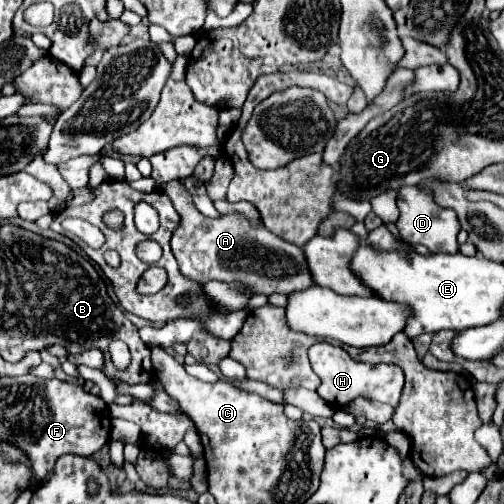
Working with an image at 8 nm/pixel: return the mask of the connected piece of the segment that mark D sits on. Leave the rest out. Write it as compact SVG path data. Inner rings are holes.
M416 186L400 188L398 208L400 208L400 218L396 222L396 228L402 240L410 244L424 244L430 252L458 252L456 236L460 232L460 222L458 222L458 216L450 208L436 206L432 202L432 196L424 190L418 190Z

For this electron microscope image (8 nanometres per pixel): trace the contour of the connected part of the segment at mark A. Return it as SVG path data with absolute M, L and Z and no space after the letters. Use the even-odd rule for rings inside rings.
M178 180L164 184L162 190L170 196L176 208L190 208L190 212L180 212L182 222L172 234L172 252L184 276L200 284L206 284L210 280L238 280L246 286L252 286L256 294L290 294L314 286L304 248L290 244L276 234L270 234L270 230L264 230L262 224L258 228L252 228L244 214L228 214L216 220L206 218L196 210L192 196L188 196L190 192Z

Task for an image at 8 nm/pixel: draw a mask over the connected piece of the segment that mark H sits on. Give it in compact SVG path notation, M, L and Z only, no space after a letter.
M316 342L312 350L308 350L310 362L320 362L316 372L322 378L320 388L316 390L330 406L334 408L346 408L356 398L368 398L376 402L384 402L390 406L398 406L400 392L404 386L404 372L394 364L362 364L354 362L346 350L340 346L332 346L328 342Z

